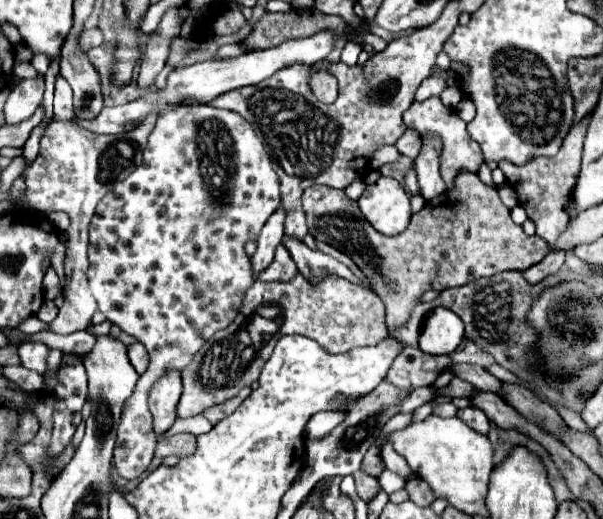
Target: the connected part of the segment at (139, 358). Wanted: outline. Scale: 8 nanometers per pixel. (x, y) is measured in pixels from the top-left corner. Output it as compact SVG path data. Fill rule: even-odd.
M133 343L133 345L127 347L127 353L129 353L129 361L133 363L135 371L137 371L139 375L145 373L147 367L149 367L149 355L147 355L145 345L141 345L141 343Z

